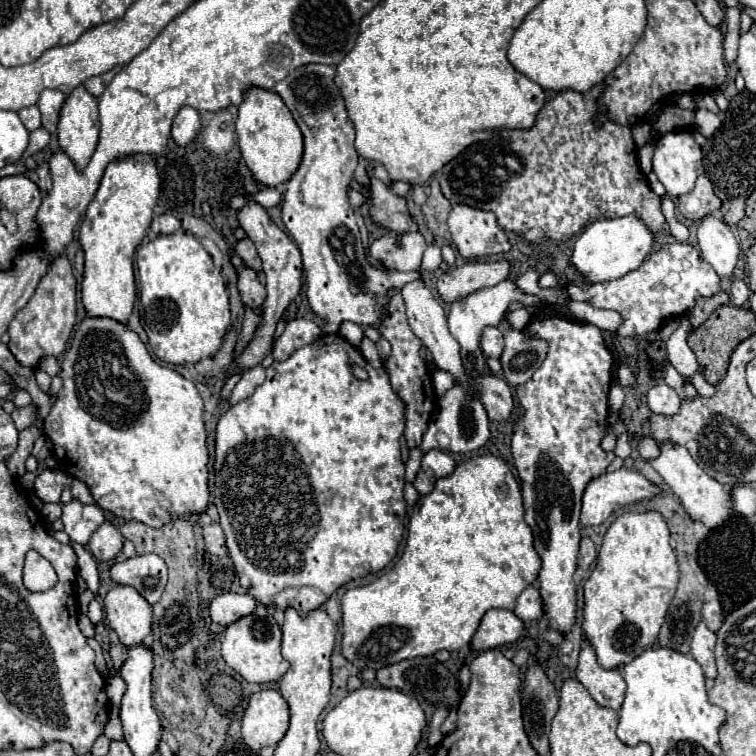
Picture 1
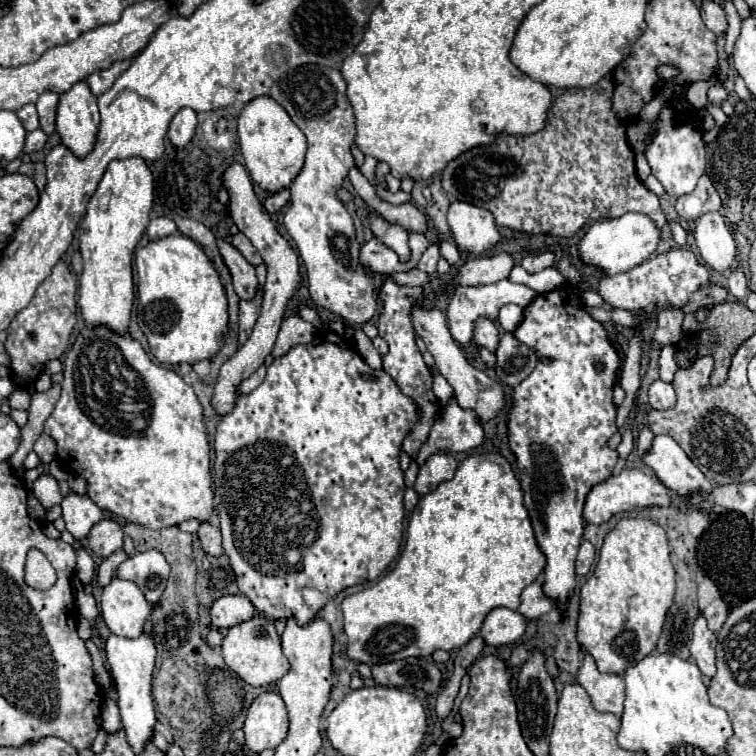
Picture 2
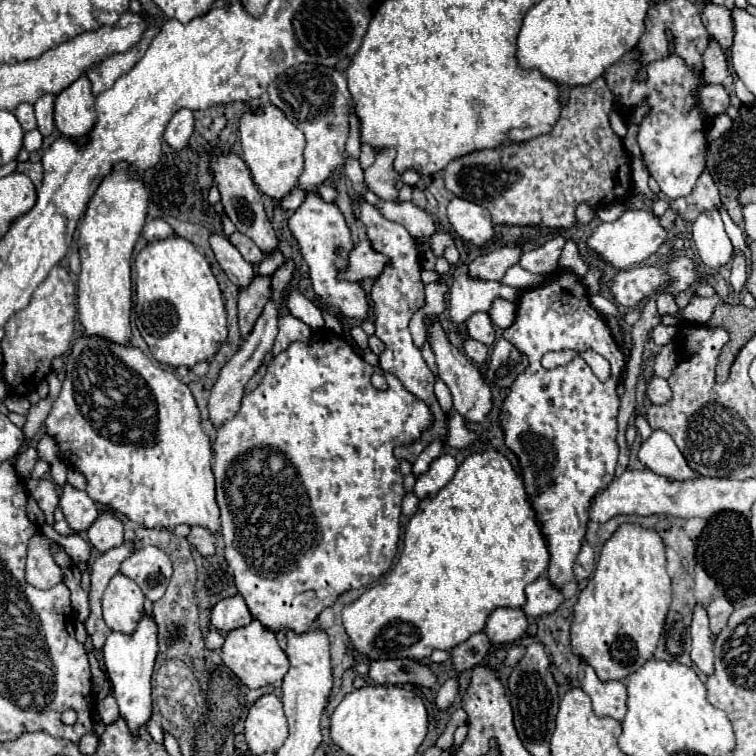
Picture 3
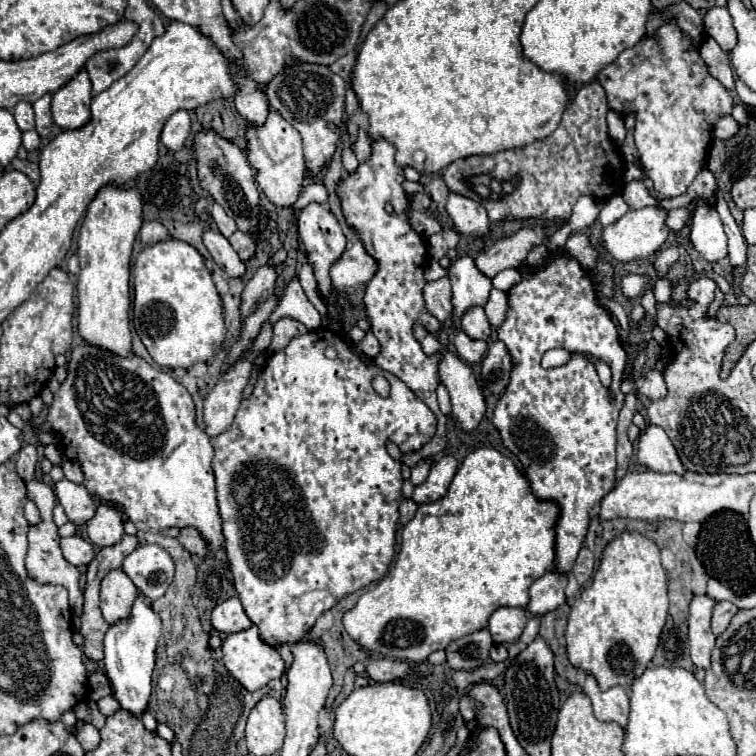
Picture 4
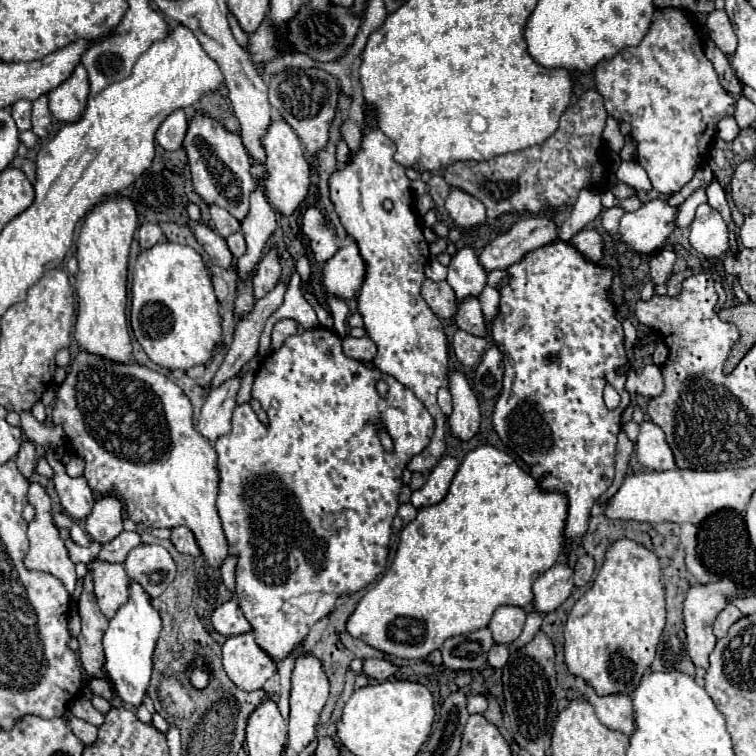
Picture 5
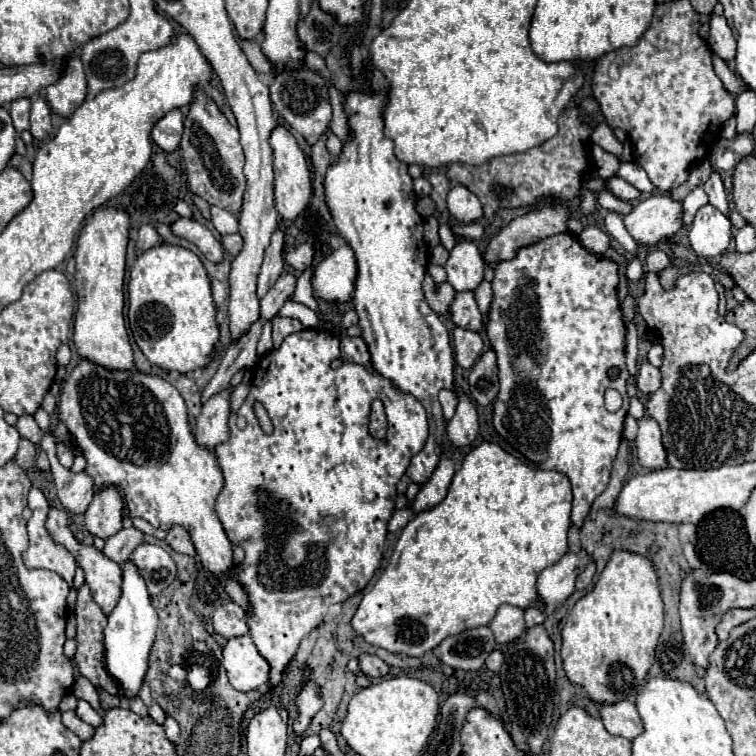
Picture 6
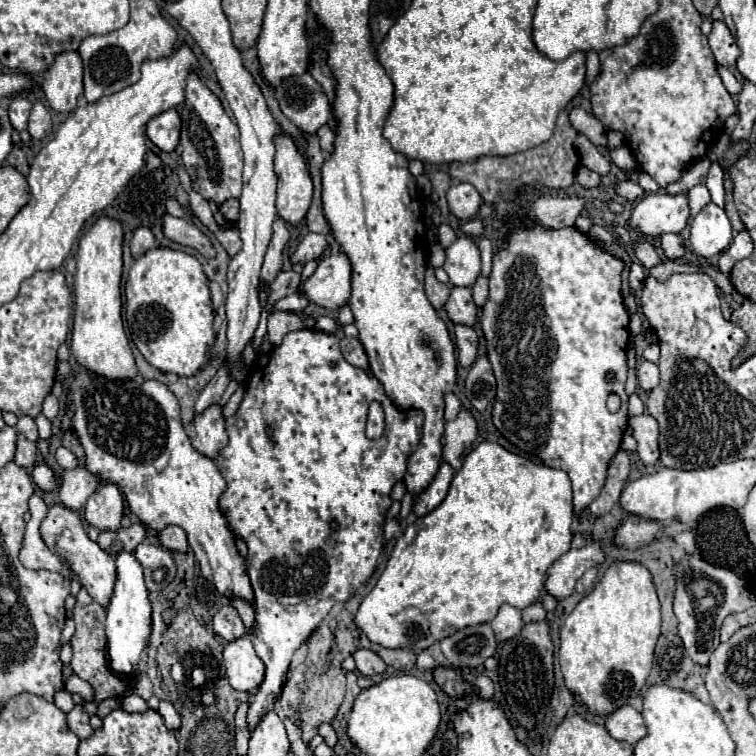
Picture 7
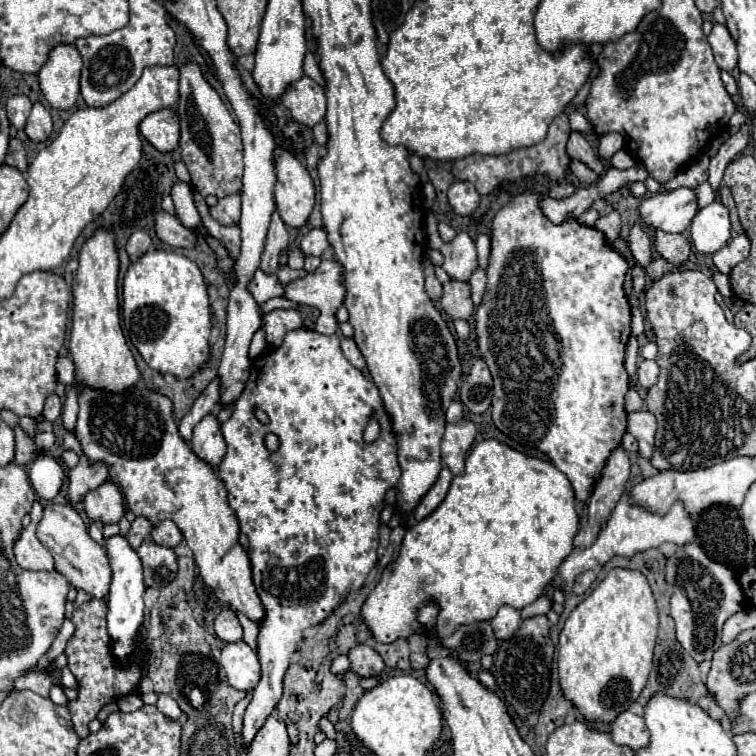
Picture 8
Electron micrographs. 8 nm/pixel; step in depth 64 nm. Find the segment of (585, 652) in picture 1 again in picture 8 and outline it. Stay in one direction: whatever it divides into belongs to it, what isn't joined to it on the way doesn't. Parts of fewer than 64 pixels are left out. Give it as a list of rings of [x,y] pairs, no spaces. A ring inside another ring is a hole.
[[[624,710],[620,712],[614,722],[610,724],[610,734],[612,734],[612,740],[616,744],[622,744],[622,746],[630,746],[632,750],[638,750],[642,748],[642,744],[646,744],[646,740],[650,738],[650,734],[646,732],[646,724],[642,720],[642,716],[636,716],[632,714],[630,710]]]

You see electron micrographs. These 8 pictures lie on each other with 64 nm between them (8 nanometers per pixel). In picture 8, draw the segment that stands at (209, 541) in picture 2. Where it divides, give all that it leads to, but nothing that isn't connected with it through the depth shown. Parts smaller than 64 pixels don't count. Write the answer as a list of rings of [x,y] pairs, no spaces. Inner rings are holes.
[[[164,520],[158,526],[152,528],[152,540],[160,546],[168,546],[168,548],[176,548],[182,542],[182,532],[180,528],[172,522],[172,520]]]

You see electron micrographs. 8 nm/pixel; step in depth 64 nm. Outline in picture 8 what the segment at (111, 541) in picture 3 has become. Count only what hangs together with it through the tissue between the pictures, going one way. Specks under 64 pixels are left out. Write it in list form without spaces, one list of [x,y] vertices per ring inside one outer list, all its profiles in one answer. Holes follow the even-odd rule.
[[[104,482],[84,498],[84,510],[90,520],[100,524],[118,524],[124,516],[124,498],[114,482]]]

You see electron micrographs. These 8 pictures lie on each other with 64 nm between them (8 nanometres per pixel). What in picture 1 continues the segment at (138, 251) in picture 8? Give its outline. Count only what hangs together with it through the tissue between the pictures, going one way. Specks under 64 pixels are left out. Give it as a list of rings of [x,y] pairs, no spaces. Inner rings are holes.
[[[162,214],[162,216],[156,216],[152,220],[152,232],[154,234],[172,234],[180,228],[180,220],[172,214]]]

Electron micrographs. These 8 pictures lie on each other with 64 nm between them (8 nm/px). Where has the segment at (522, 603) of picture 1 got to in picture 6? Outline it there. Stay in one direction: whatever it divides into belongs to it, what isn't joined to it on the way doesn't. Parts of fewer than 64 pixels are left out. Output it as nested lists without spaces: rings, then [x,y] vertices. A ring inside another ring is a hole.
[[[568,552],[560,558],[560,562],[546,568],[538,576],[536,588],[546,612],[554,612],[554,608],[574,592],[574,578],[578,576],[578,572],[582,572],[582,568],[588,562],[590,562],[590,556],[586,552],[580,552],[580,554]]]

